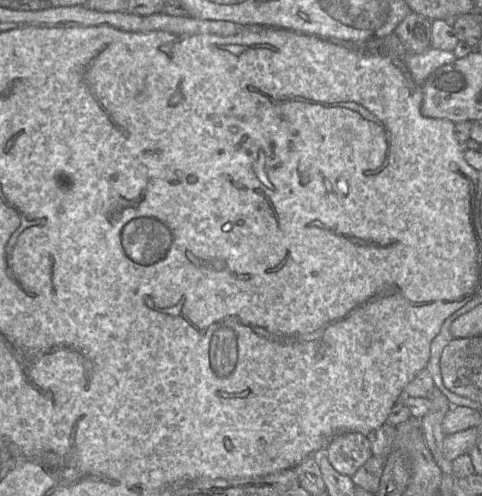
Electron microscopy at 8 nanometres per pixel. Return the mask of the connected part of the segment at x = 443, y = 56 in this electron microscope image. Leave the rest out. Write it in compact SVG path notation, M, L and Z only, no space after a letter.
M430 47L421 54L407 54L405 63L414 81L422 86L432 72L441 66L454 62L456 59L453 51Z

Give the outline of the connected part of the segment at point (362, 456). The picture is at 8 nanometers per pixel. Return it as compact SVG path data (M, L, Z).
M359 432L335 436L328 442L325 454L338 473L350 477L373 455L368 437Z

